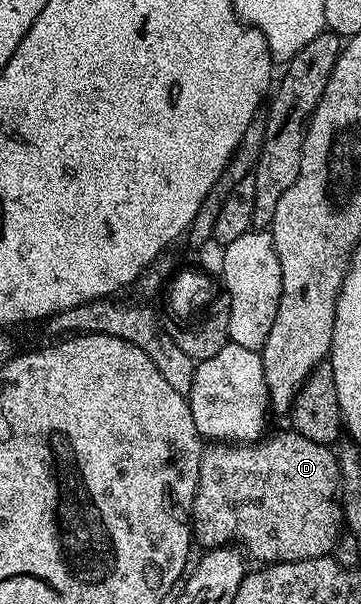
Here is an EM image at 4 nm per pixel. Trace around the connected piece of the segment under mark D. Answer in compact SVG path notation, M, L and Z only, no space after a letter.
M294 431L287 433L275 433L264 436L258 443L215 443L204 448L201 467L199 468L199 486L195 492L195 508L191 510L193 522L193 537L196 542L203 544L204 550L217 549L238 543L240 546L248 545L255 549L257 556L263 563L278 563L280 561L300 561L301 559L313 559L314 557L326 557L334 554L335 544L344 532L342 503L339 500L339 458L336 450L329 445L313 443L311 439L305 439L305 435Z

